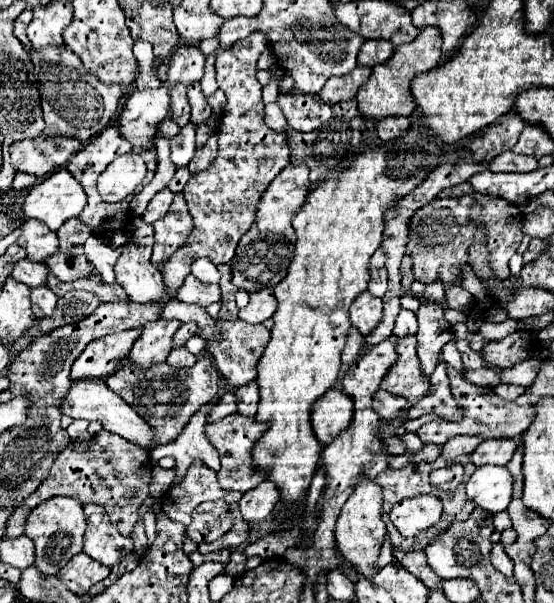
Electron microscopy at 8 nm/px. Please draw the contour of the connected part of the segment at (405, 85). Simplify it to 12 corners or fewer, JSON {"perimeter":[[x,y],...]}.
{"perimeter":[[425,27],[375,65],[357,93],[369,121],[411,115],[409,85],[441,59],[441,35]]}

